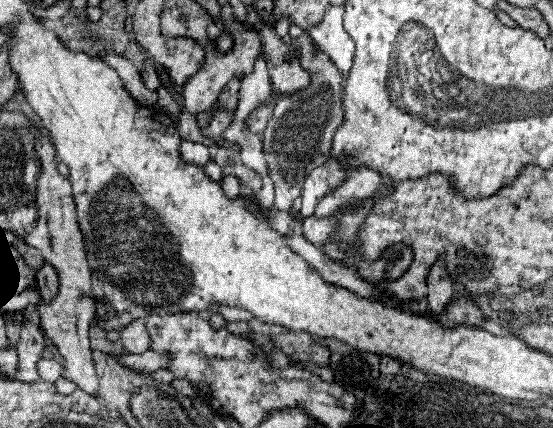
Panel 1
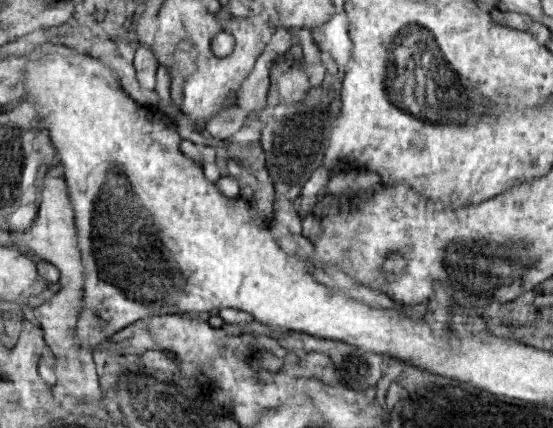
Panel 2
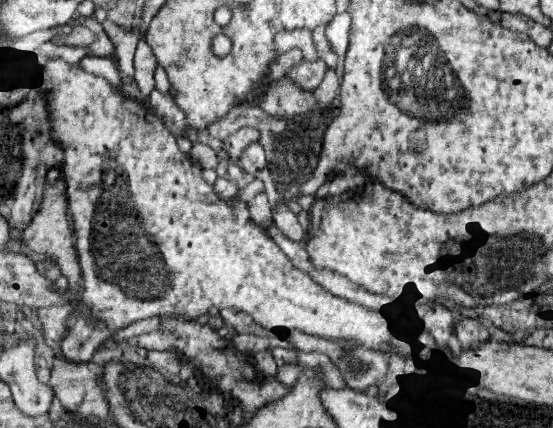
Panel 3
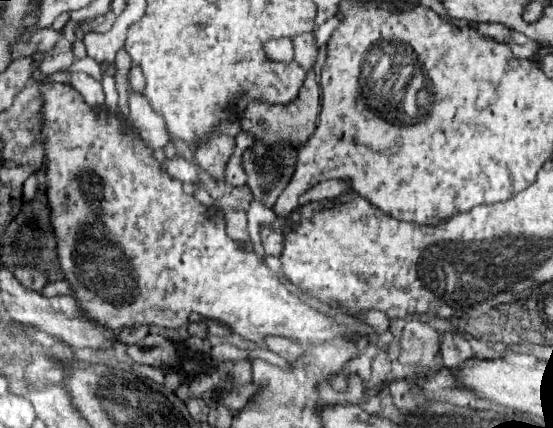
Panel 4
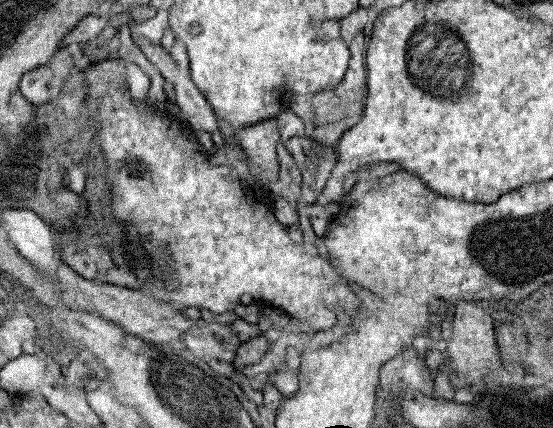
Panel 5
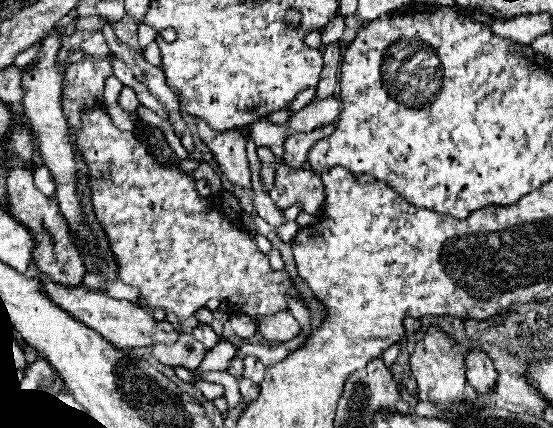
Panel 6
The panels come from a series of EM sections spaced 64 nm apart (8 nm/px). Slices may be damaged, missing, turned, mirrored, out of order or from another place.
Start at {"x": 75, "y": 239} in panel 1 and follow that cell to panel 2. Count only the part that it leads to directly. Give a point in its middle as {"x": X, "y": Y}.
{"x": 53, "y": 239}

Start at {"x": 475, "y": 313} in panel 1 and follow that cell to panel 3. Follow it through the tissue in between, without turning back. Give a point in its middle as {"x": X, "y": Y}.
{"x": 470, "y": 333}

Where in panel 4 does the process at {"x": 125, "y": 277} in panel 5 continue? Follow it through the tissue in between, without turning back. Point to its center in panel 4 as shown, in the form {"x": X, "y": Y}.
{"x": 54, "y": 288}

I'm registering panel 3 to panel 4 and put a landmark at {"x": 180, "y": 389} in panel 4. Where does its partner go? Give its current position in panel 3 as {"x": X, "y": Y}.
{"x": 198, "y": 379}

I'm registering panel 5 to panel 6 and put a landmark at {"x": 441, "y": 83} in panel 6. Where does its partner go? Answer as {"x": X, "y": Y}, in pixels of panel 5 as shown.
{"x": 467, "y": 69}

